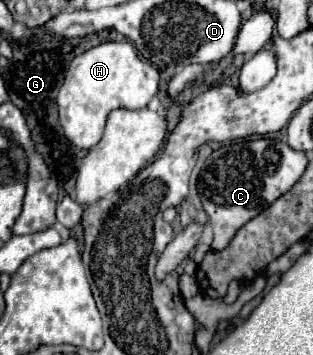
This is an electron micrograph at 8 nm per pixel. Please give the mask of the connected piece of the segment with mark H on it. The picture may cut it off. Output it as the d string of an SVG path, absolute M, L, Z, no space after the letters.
M103 42L79 56L73 58L71 66L65 70L64 82L59 88L57 106L59 123L65 130L65 136L77 148L93 148L105 128L105 120L115 108L145 108L151 98L157 94L159 72L149 62L143 62L137 56L137 50L131 42Z

